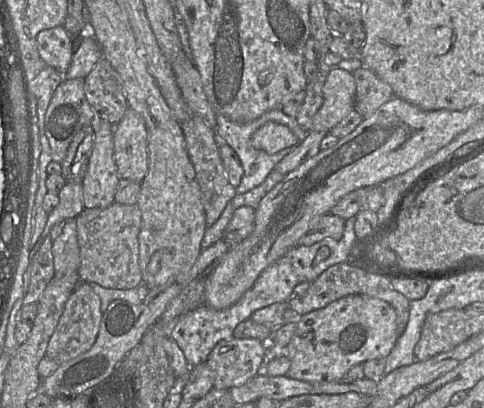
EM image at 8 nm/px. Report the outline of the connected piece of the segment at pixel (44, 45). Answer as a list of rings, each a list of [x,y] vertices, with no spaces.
[[[64,26],[45,29],[37,35],[37,48],[45,63],[65,73],[73,58],[71,33]]]

